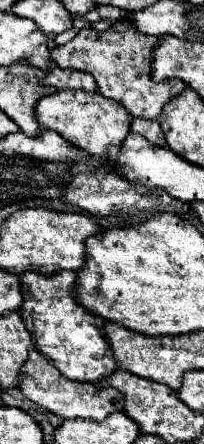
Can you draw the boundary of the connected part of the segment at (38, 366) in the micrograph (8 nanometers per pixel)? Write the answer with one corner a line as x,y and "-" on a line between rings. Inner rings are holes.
32,348
28,352
28,360
24,362
22,372
20,372
18,388
28,400
38,404
42,410
52,412
64,420
68,420
68,418
104,420
108,414
124,410
124,398
122,398
122,394
118,394
118,390
114,390
114,388
100,388
98,390
96,384
74,382
74,380
64,378
54,368
54,364
48,358
44,358
44,354
40,354
36,348

